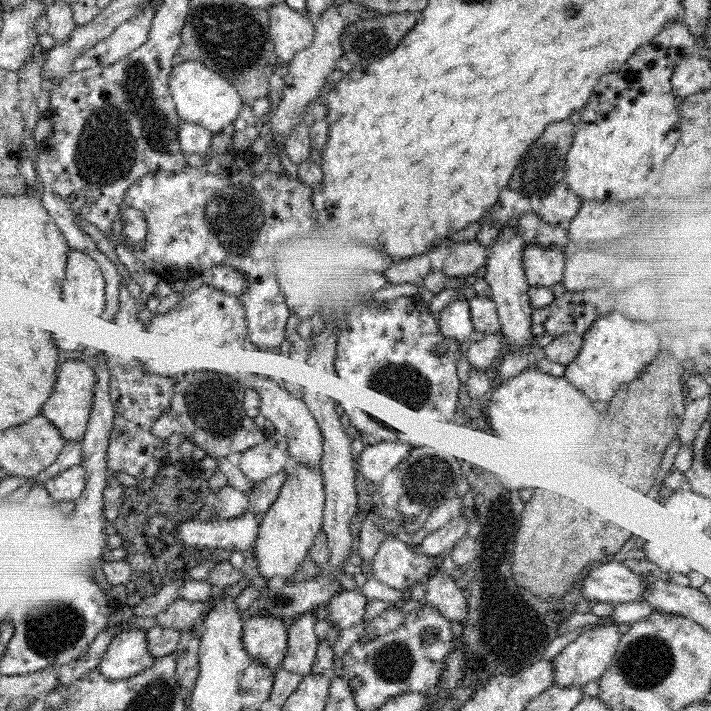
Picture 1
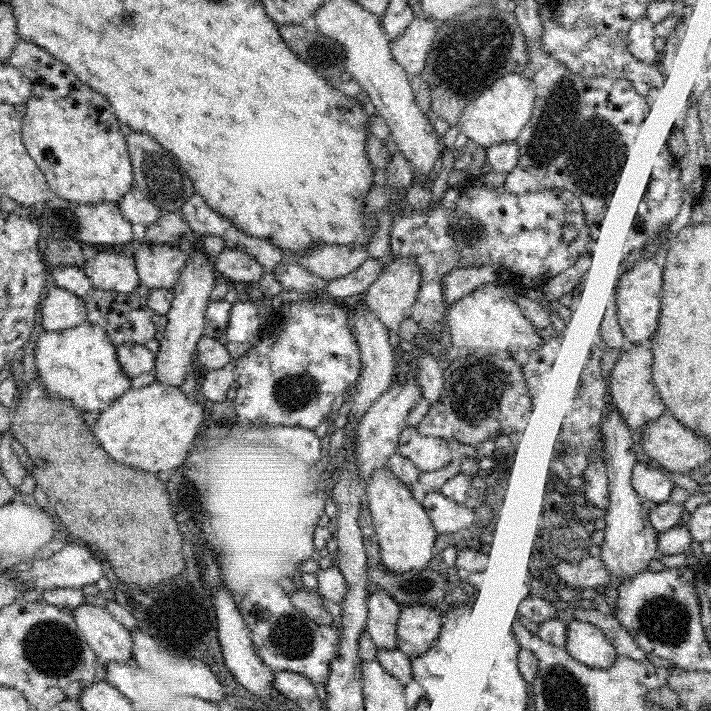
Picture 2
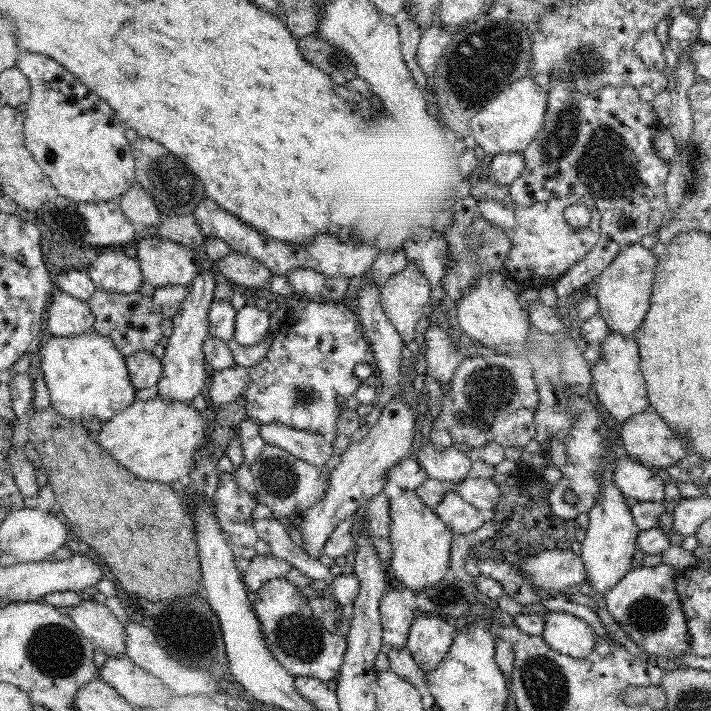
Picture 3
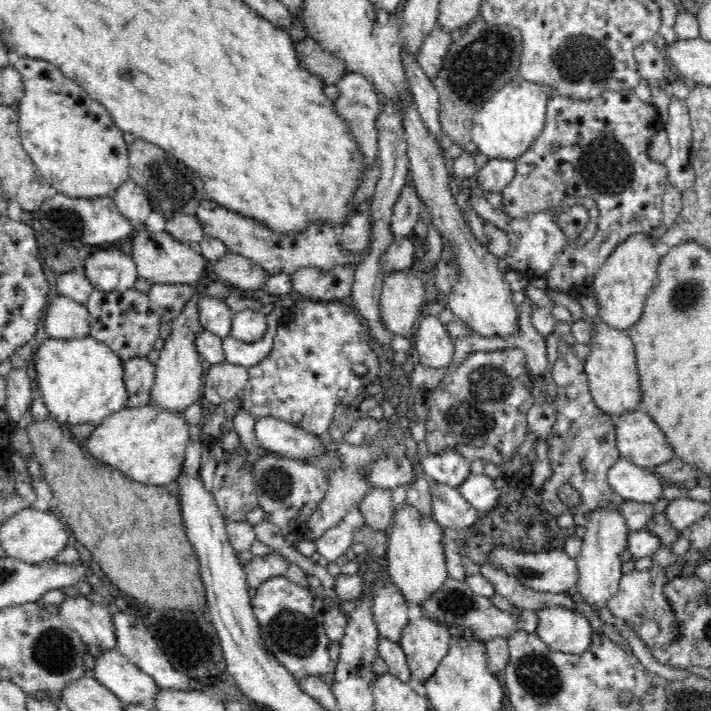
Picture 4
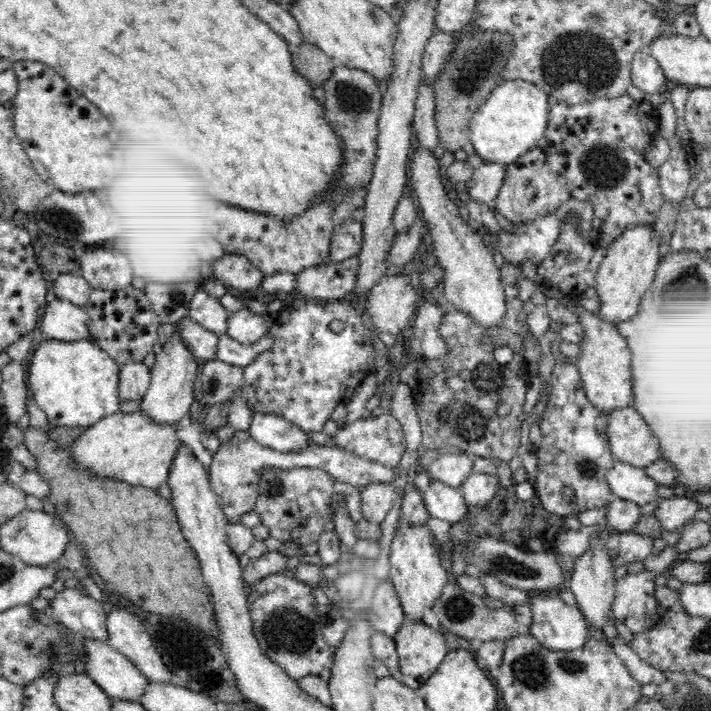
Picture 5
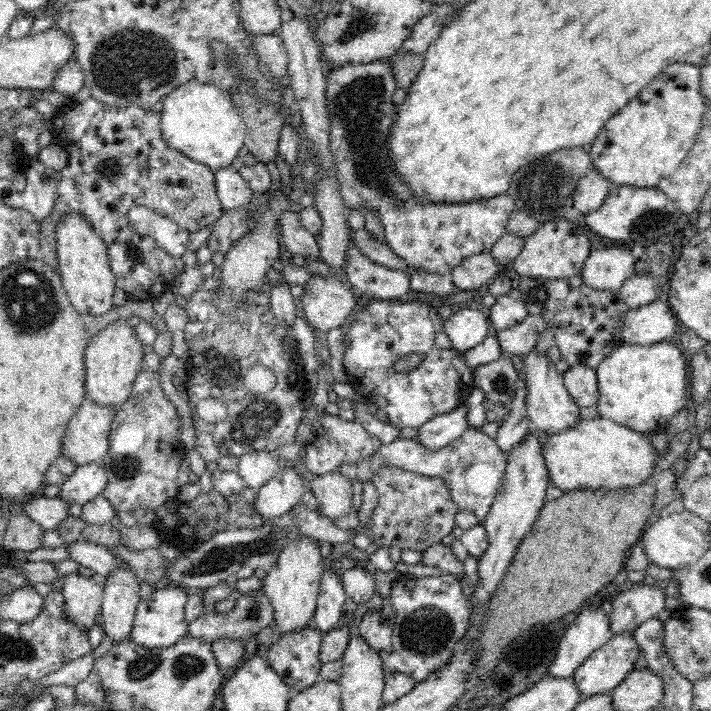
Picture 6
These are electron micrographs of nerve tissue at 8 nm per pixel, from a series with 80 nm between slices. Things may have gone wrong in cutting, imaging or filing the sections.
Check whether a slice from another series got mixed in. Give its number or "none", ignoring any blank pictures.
none

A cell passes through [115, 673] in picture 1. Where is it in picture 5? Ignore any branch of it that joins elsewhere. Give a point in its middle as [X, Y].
[559, 626]

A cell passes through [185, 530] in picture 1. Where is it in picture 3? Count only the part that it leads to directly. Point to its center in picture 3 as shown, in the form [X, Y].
[460, 517]

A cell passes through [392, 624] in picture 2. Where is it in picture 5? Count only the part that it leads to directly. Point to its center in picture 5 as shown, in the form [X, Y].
[386, 615]

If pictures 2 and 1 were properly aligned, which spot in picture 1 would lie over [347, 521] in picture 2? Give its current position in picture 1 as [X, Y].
[341, 537]

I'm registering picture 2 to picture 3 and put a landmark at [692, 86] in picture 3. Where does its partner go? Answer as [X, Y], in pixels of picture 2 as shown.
[702, 90]

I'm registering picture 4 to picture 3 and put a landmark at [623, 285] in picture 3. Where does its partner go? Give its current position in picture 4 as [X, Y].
[623, 285]

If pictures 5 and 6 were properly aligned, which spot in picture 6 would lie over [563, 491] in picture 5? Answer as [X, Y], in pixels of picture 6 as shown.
[147, 491]

